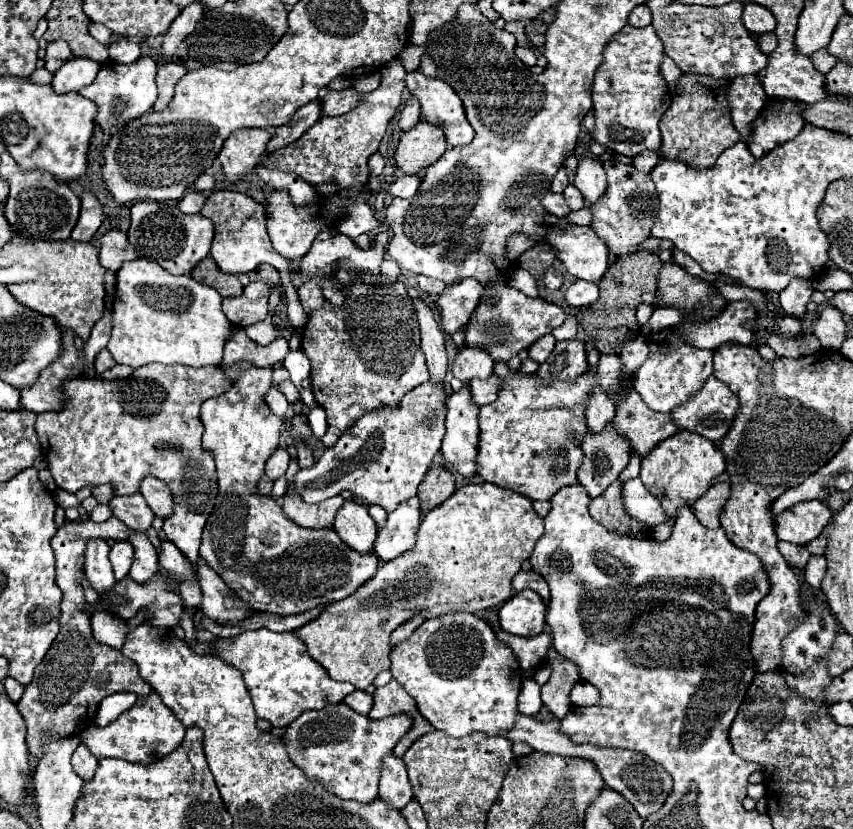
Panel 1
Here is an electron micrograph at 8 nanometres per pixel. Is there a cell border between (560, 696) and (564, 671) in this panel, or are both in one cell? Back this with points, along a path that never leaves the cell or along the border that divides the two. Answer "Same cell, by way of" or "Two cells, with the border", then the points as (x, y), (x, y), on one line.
Same cell, by way of (564, 684)

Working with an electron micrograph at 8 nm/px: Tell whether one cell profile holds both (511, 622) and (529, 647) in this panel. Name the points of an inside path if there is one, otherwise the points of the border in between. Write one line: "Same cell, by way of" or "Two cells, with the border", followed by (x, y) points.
Two cells, with the border (498, 612), (500, 627), (510, 635), (532, 638), (547, 630)

